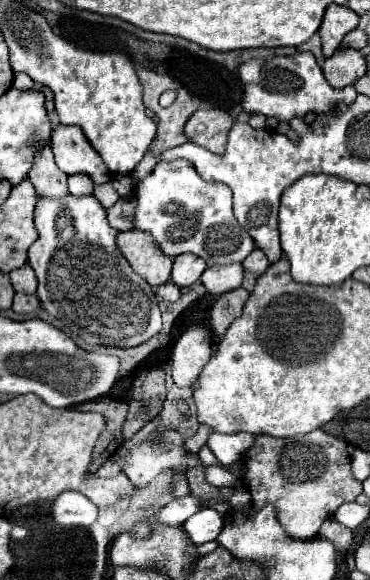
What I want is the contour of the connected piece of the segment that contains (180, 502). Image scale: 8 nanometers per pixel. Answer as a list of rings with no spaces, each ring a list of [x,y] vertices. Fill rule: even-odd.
[[[186,495],[182,499],[174,499],[172,503],[168,503],[166,507],[162,507],[160,511],[156,511],[154,515],[158,519],[162,519],[164,523],[170,525],[178,525],[184,523],[188,517],[192,517],[196,511],[202,509],[202,501],[196,499],[194,495]]]

